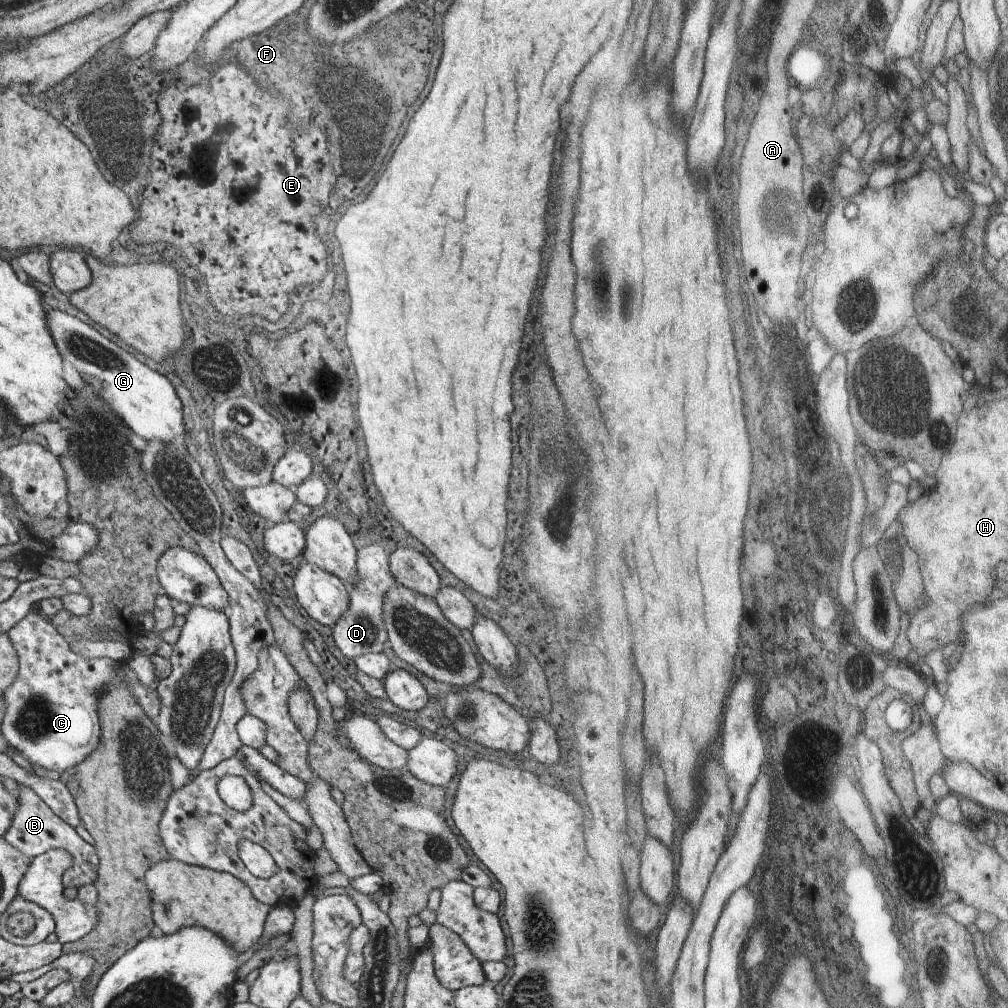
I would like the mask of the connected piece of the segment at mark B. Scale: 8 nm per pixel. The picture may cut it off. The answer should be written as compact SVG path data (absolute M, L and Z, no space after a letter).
M19 785L20 798L18 798L18 808L13 816L12 824L2 836L10 846L20 850L26 858L32 860L35 856L44 854L48 850L62 848L73 858L73 865L63 874L63 888L79 889L87 884L95 884L98 876L100 859L96 856L96 848L89 844L74 830L73 826L66 824L62 818L58 818L56 813L38 796L37 792L32 792L32 788Z

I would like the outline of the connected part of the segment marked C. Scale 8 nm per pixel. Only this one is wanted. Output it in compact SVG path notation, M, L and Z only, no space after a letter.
M36 611L19 619L7 635L16 649L19 671L14 684L3 693L6 714L1 734L30 763L52 772L63 772L84 762L98 748L101 737L99 696L111 684L128 683L144 714L156 722L161 710L159 693L140 684L138 676L129 670L127 658L117 662L112 658L86 658L76 654L54 625Z

